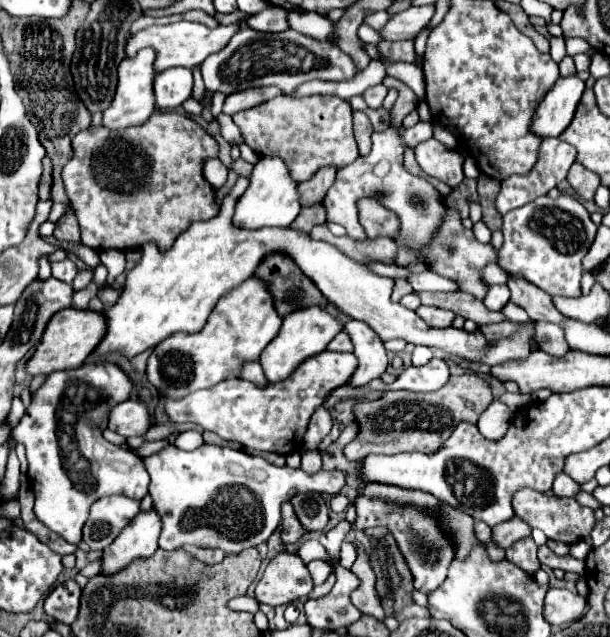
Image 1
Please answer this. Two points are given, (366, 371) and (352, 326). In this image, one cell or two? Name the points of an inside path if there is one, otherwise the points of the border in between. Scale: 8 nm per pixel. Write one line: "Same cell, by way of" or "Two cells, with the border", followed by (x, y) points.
Same cell, by way of (368, 350)

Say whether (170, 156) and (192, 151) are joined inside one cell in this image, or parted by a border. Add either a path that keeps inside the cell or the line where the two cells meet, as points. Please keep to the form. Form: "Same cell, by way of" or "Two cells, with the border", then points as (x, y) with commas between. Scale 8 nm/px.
Same cell, by way of (182, 149)

